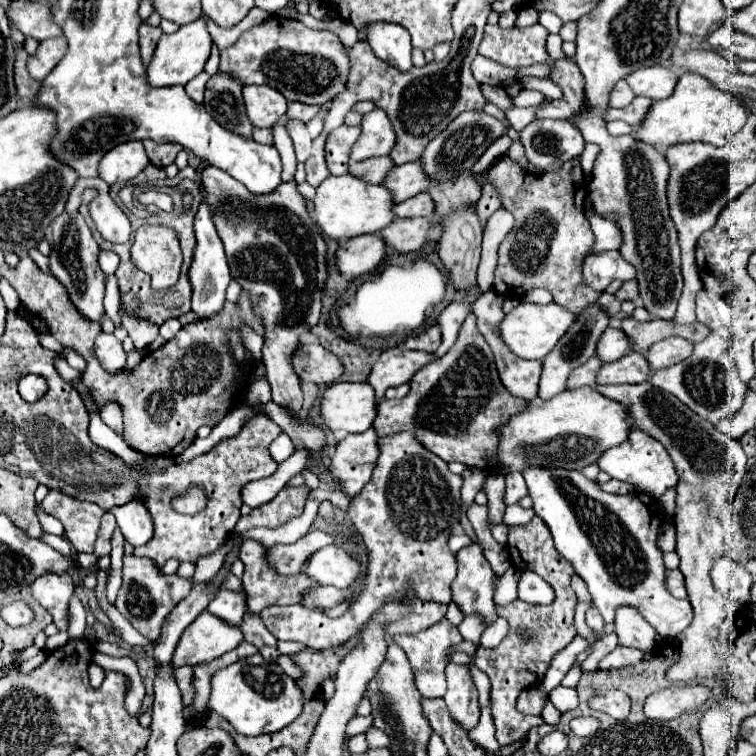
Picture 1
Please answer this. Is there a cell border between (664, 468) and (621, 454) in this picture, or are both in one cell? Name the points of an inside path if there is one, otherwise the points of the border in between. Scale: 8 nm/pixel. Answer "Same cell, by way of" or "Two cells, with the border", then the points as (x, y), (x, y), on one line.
Same cell, by way of (644, 460)

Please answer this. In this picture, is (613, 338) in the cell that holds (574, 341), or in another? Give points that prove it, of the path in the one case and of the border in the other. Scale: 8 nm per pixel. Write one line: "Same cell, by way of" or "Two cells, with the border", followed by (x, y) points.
Two cells, with the border (595, 354), (598, 341), (600, 340), (600, 337), (604, 334), (604, 331), (609, 326)

